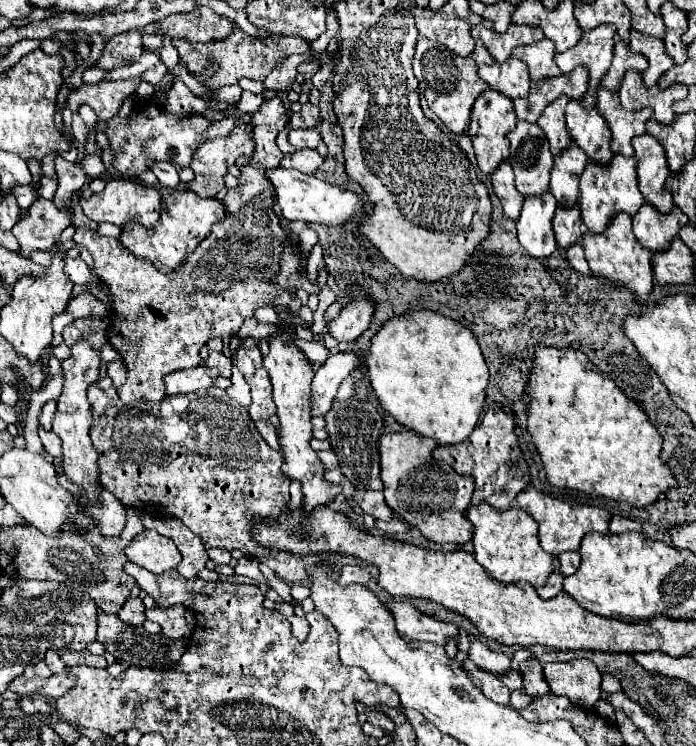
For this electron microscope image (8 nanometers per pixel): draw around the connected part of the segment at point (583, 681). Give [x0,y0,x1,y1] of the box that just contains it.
[543,659,601,709]

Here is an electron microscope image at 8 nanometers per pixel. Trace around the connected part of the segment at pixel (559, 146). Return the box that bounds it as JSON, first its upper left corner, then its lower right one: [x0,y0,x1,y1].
[537,97,571,157]

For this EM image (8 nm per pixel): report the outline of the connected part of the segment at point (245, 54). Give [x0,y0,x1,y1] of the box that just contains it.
[173,23,315,89]

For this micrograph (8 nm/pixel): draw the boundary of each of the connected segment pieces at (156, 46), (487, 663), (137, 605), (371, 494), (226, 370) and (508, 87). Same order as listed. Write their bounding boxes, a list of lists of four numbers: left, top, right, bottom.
[[143,33,163,51],[469,637,511,677],[119,597,145,625],[353,490,393,521],[205,351,231,377],[479,57,531,99]]

